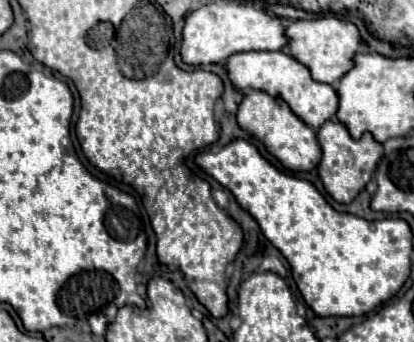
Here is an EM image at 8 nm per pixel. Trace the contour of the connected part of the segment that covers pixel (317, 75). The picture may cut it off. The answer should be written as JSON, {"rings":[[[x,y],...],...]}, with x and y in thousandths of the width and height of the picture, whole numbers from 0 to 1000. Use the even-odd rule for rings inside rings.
{"rings":[[[778,50],[778,56],[754,56],[754,61],[705,61],[691,79],[691,108],[696,108],[700,161],[715,167],[725,184],[734,184],[754,208],[754,225],[763,237],[792,243],[792,249],[816,249],[816,237],[855,196],[855,161],[874,132],[874,108],[865,96],[865,79],[845,61],[821,61],[807,50]]]}

